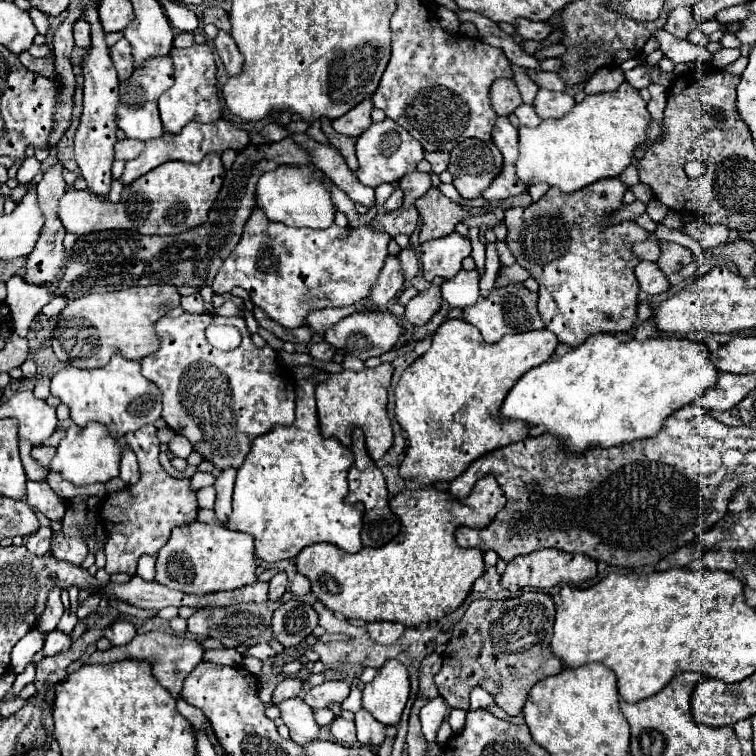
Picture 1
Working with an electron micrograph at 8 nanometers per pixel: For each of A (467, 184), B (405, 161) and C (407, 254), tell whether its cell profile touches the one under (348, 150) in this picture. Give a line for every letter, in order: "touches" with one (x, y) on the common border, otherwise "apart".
A: apart
B: touches (356, 156)
C: apart

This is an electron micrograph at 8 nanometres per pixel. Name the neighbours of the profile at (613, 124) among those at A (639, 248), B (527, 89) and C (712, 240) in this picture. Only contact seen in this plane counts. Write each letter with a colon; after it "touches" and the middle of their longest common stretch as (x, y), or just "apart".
A: apart
B: apart
C: apart

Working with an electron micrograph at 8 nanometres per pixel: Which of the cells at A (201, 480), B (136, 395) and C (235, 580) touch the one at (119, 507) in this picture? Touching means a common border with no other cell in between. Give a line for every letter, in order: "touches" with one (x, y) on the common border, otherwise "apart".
A: touches (190, 488)
B: touches (137, 429)
C: touches (171, 533)

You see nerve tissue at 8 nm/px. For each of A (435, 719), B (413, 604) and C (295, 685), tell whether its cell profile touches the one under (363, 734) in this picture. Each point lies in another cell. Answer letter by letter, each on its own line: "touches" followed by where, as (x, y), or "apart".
A: apart
B: apart
C: apart

